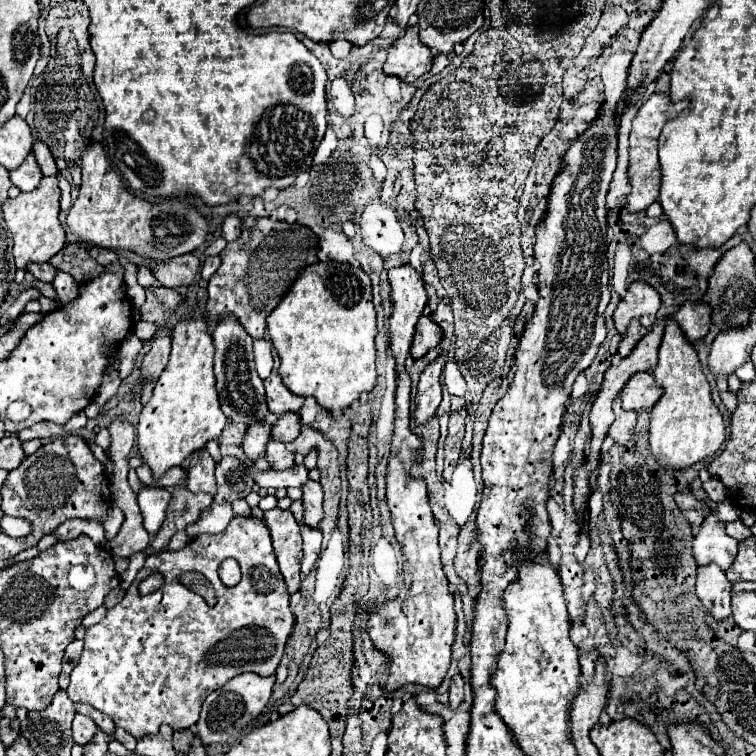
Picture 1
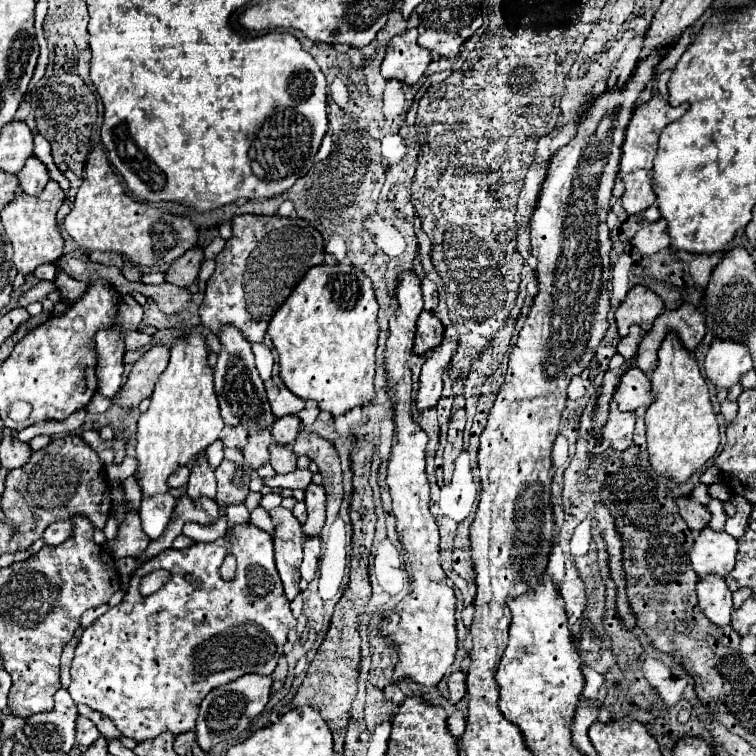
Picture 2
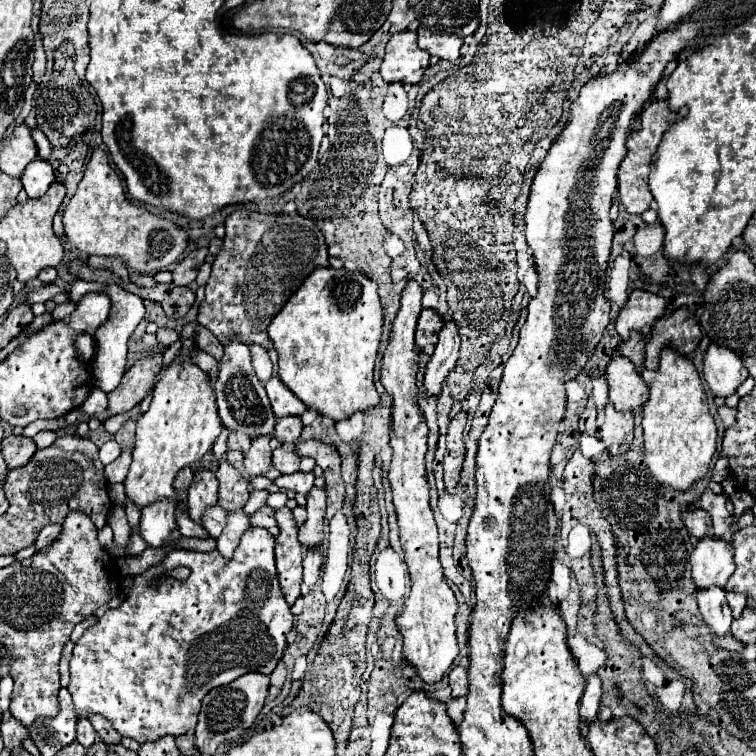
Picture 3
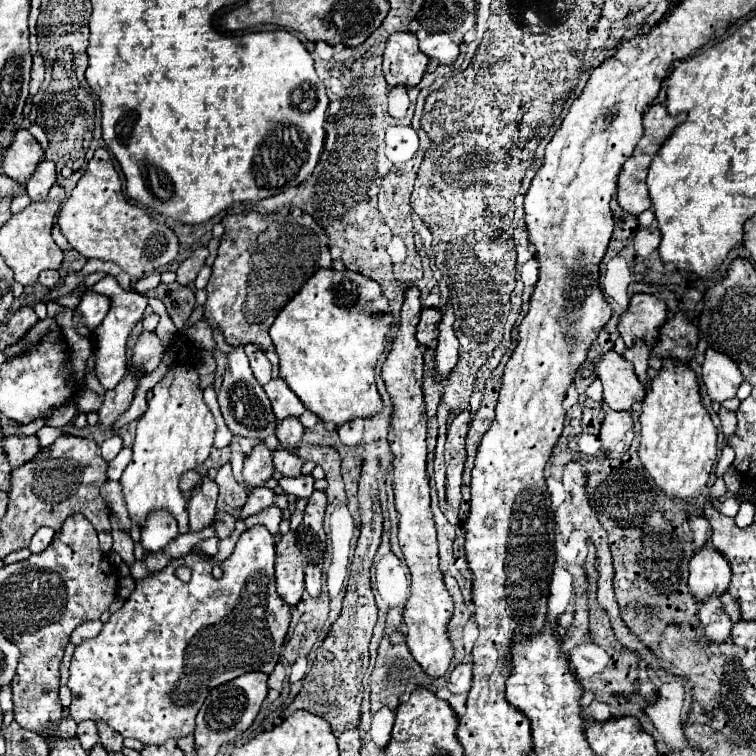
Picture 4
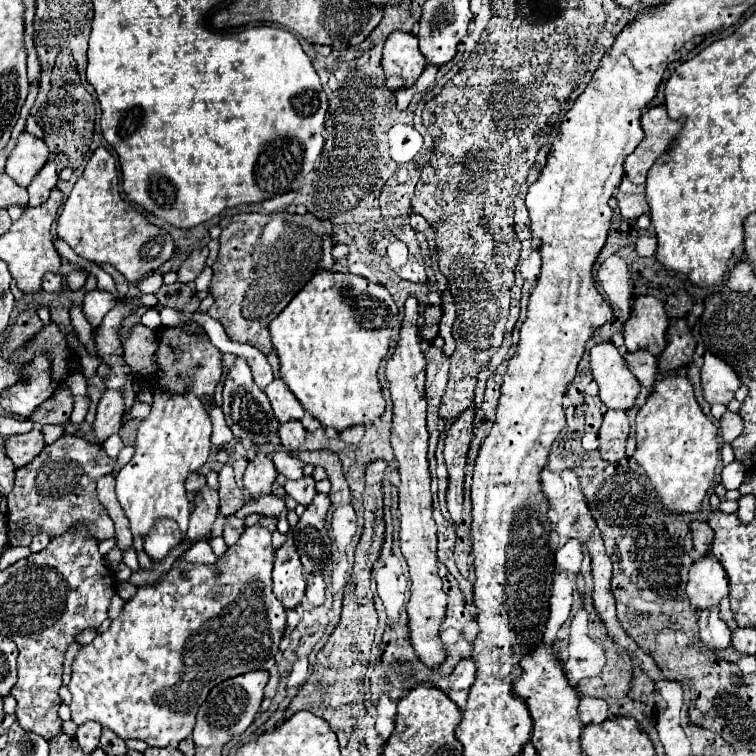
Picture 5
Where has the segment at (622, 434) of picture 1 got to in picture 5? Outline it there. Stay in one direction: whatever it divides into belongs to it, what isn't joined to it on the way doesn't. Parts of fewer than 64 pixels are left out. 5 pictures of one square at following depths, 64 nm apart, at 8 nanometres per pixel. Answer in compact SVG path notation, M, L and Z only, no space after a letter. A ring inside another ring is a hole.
M608 410L598 432L600 454L608 462L618 462L626 456L626 440L630 436L630 422L624 410Z

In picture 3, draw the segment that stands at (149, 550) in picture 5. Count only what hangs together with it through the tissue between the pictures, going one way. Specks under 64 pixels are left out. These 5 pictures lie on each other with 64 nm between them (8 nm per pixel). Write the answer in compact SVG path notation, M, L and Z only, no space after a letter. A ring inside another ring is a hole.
M158 500L142 510L140 516L140 534L148 546L158 548L176 526L176 504L178 500Z

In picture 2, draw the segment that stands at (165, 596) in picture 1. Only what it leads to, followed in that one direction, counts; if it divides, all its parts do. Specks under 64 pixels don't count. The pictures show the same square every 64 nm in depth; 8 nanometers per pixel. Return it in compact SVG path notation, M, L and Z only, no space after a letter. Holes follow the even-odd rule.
M248 522L248 524L238 524L238 526L234 526L232 530L228 530L226 536L222 536L222 538L218 538L218 540L214 540L214 542L194 542L192 546L188 546L188 548L184 548L184 550L168 548L168 550L160 552L158 556L150 558L148 562L144 562L144 564L134 572L132 582L130 582L130 588L128 588L128 592L126 592L124 600L122 600L118 606L110 608L110 610L108 610L104 616L100 616L90 628L84 630L84 634L82 634L82 638L80 638L80 644L78 644L78 648L76 648L76 656L74 656L74 660L72 660L72 668L70 668L72 682L70 682L68 692L70 692L70 696L72 696L72 700L74 700L76 704L86 704L86 706L90 706L90 708L102 712L104 716L108 716L108 718L116 724L116 728L118 728L124 736L134 738L136 742L152 740L152 738L156 738L156 736L158 736L160 732L164 732L164 730L170 730L172 734L182 734L182 732L194 730L196 718L198 718L200 702L206 698L208 692L212 692L214 688L222 686L224 682L232 682L232 680L236 680L236 678L240 678L240 676L244 676L244 674L248 674L248 672L272 674L274 668L276 668L276 664L278 664L278 658L282 656L282 648L284 648L284 644L286 644L288 632L290 632L290 628L294 628L294 626L296 626L296 618L294 618L292 612L290 612L290 602L288 602L286 596L284 596L282 580L280 580L278 570L276 570L276 564L274 564L272 536L270 536L268 532L256 528L256 526L250 524L250 522ZM228 554L236 556L236 560L238 560L238 572L236 572L236 578L234 578L234 580L224 582L224 580L220 578L220 564L222 564L222 560L224 560ZM156 568L166 568L172 578L170 578L158 592L154 592L154 594L150 594L150 596L144 598L144 596L140 596L140 592L138 592L140 580L142 580L146 574L150 574L152 570L156 570ZM184 574L196 576L196 578L200 580L200 586L188 584L188 582L184 580Z

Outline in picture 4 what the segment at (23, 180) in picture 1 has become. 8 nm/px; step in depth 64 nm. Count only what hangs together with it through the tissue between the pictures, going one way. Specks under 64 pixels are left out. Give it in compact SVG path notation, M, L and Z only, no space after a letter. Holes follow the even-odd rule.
M42 160L34 174L30 176L30 180L26 182L26 192L32 198L32 202L40 202L44 200L44 196L48 196L48 190L52 188L52 184L56 182L56 170L54 170L54 162L50 160Z

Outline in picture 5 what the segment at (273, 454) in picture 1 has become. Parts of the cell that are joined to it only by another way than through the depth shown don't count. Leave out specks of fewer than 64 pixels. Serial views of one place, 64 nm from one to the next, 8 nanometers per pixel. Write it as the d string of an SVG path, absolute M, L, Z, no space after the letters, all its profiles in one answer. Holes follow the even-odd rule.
M276 452L276 454L274 454L274 466L276 466L278 474L284 474L286 478L296 480L298 476L302 476L304 462L302 462L296 454L290 454L290 452Z

